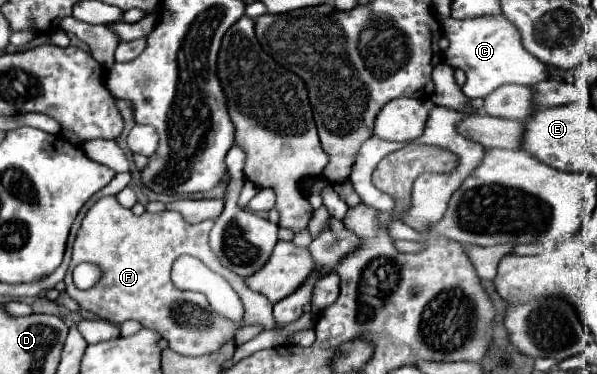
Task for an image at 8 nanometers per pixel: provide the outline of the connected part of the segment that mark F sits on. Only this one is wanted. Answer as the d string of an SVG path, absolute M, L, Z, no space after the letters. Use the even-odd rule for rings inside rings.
M103 197L87 211L77 239L73 243L71 265L65 275L67 293L73 301L79 303L81 309L91 311L105 321L117 325L127 319L139 321L143 327L167 339L169 347L175 353L191 357L201 357L219 351L225 343L235 341L235 333L245 325L261 325L263 329L273 329L275 319L273 305L269 303L269 299L259 293L253 293L245 285L243 277L225 269L219 263L219 259L211 253L211 227L211 219L197 225L189 225L175 211L143 213L141 217L137 217L129 209L121 207L115 197ZM179 255L193 255L201 259L211 271L219 273L229 281L229 285L235 289L245 307L245 313L239 321L231 321L215 313L203 293L181 291L171 283L171 265ZM83 261L95 263L103 269L101 281L87 291L77 289L71 281L71 269Z

